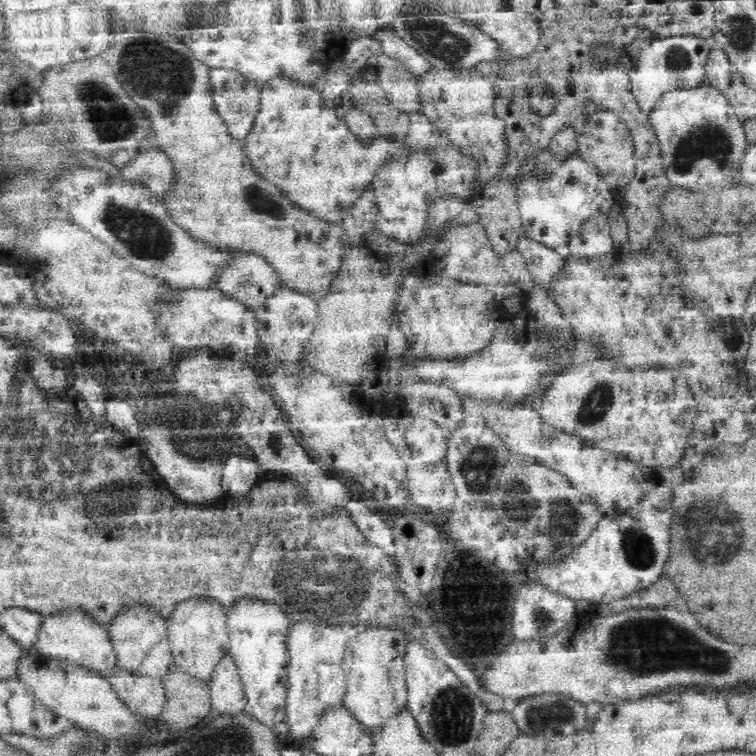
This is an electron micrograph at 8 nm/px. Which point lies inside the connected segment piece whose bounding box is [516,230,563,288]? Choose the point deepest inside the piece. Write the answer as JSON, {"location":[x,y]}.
{"location":[543,261]}

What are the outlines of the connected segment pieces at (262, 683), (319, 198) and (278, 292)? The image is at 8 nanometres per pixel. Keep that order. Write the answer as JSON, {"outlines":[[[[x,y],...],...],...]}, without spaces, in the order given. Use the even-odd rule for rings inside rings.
{"outlines":[[[[242,595],[242,598],[236,600],[234,606],[228,608],[227,622],[230,624],[230,628],[227,628],[227,630],[228,632],[232,632],[229,650],[230,654],[234,656],[234,660],[236,660],[236,666],[238,666],[239,675],[242,684],[244,684],[244,690],[246,690],[249,712],[252,712],[262,723],[266,723],[269,727],[272,727],[272,730],[276,734],[286,733],[287,724],[285,721],[284,700],[287,695],[286,668],[288,668],[288,658],[286,658],[286,652],[284,652],[284,636],[286,636],[286,630],[290,626],[288,624],[288,616],[276,604],[270,604],[270,602],[266,602],[266,600],[254,595]]],[[[277,77],[267,83],[261,84],[260,112],[256,116],[253,132],[248,136],[245,145],[248,144],[248,158],[264,180],[270,184],[278,186],[282,196],[286,196],[294,207],[307,212],[312,218],[328,223],[330,226],[338,224],[344,220],[349,208],[357,199],[363,186],[373,178],[376,169],[383,164],[384,160],[392,156],[396,149],[402,146],[412,146],[416,149],[432,148],[436,142],[443,141],[441,134],[434,123],[421,110],[412,113],[411,132],[408,139],[401,142],[391,142],[380,137],[379,140],[370,147],[360,145],[356,137],[352,135],[348,125],[338,120],[336,113],[331,108],[326,108],[321,96],[314,92],[308,84],[300,81]]],[[[280,283],[264,304],[255,309],[257,336],[264,343],[268,356],[278,361],[296,361],[305,356],[308,337],[315,327],[319,298],[288,284]]]]}

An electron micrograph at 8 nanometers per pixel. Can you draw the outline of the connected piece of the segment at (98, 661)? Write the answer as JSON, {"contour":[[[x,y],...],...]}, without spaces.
{"contour":[[[80,606],[60,608],[54,614],[43,616],[33,650],[46,658],[54,657],[57,660],[84,665],[94,671],[100,671],[104,676],[107,670],[116,664],[114,647],[106,634],[106,626]]]}

